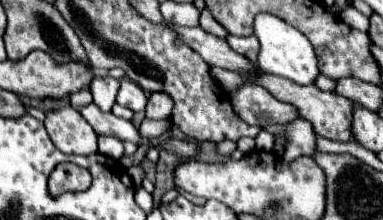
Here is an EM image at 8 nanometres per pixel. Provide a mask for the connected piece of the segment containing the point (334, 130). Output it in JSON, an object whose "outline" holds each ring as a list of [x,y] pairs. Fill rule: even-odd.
{"outline":[[[262,73],[262,77],[256,77],[254,83],[262,85],[264,89],[268,89],[276,99],[280,101],[286,101],[286,103],[292,103],[298,107],[300,111],[300,117],[310,121],[316,129],[318,135],[326,137],[326,139],[332,139],[332,141],[348,142],[355,141],[351,134],[351,122],[353,120],[353,107],[352,101],[346,99],[346,97],[340,97],[336,93],[326,93],[326,91],[320,91],[316,85],[296,85],[284,77],[276,77],[276,75],[268,75],[268,73]]]}

